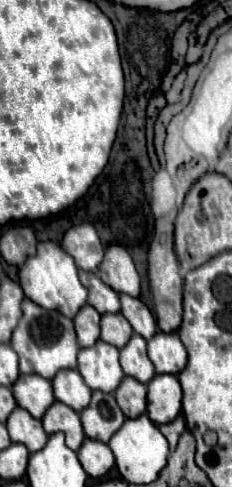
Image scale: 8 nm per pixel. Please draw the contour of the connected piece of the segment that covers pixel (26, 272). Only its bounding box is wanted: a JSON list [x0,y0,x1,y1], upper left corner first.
[19,241,87,319]

